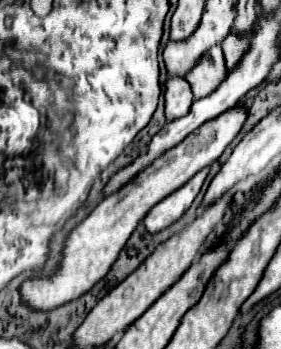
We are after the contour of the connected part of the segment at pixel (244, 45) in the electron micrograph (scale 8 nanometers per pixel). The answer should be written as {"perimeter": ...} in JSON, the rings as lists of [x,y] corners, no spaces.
{"perimeter":[[[230,33],[222,45],[222,51],[224,51],[224,57],[226,57],[226,65],[228,65],[228,71],[236,67],[236,61],[240,61],[240,57],[246,53],[248,49],[248,41],[250,41],[250,35],[248,37],[240,37],[236,33]]]}

